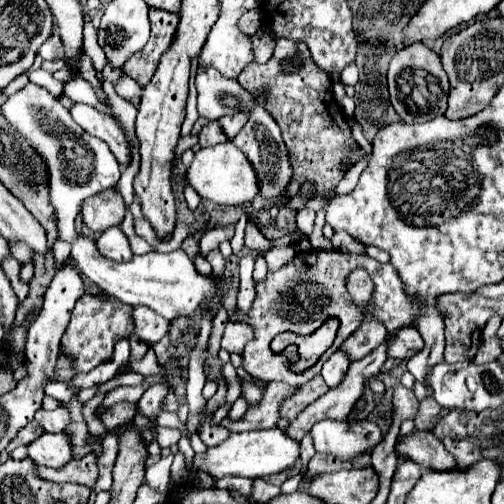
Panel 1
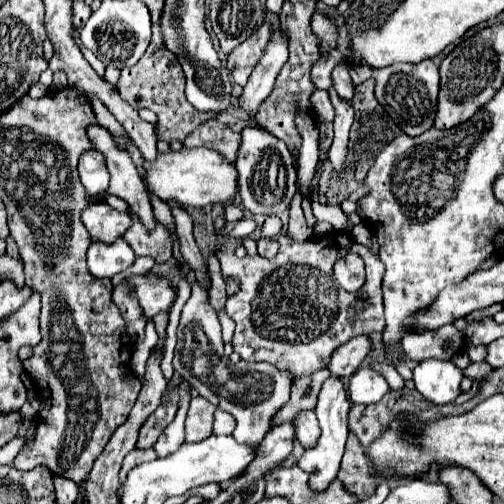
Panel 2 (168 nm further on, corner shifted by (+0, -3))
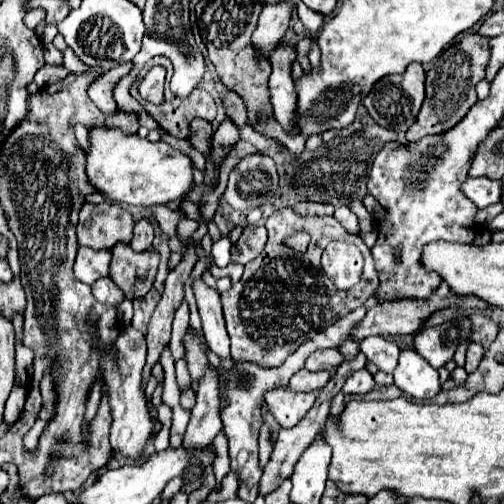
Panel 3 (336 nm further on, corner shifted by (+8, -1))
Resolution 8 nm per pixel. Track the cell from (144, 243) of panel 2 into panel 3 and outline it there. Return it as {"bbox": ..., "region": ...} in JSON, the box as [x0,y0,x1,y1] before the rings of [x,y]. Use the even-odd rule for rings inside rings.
{"bbox":[110,243,160,299],"region":[[[116,243],[116,247],[112,247],[110,277],[126,293],[126,299],[144,297],[152,287],[158,263],[160,255],[154,247],[138,253],[126,243]]]}

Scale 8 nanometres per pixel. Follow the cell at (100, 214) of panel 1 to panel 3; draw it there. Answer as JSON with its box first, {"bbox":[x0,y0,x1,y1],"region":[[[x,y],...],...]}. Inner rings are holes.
{"bbox":[76,201,134,249],"region":[[[104,201],[100,205],[84,203],[76,227],[78,243],[92,249],[112,249],[116,243],[130,243],[134,219],[128,209],[118,203]]]}

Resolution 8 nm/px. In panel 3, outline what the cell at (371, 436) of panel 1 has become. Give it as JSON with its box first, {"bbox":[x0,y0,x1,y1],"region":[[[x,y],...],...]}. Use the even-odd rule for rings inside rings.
{"bbox":[264,387,317,429],"region":[[[280,387],[268,391],[264,397],[266,397],[268,411],[274,415],[278,425],[290,429],[292,425],[300,423],[300,419],[312,408],[317,392],[292,393],[288,387]]]}

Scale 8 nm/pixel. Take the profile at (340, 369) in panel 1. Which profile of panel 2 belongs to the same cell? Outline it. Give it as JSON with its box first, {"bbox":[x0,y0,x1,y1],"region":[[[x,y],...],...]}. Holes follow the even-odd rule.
{"bbox":[298,377,350,493],"region":[[[330,377],[322,385],[322,391],[320,391],[320,397],[318,397],[318,405],[316,405],[316,415],[318,415],[318,423],[320,423],[322,435],[320,435],[318,443],[312,449],[306,449],[304,455],[298,461],[298,467],[310,475],[308,485],[316,493],[326,491],[328,485],[338,475],[340,459],[344,455],[344,445],[346,445],[346,437],[348,437],[348,411],[350,411],[350,401],[346,397],[342,381],[338,377]]]}

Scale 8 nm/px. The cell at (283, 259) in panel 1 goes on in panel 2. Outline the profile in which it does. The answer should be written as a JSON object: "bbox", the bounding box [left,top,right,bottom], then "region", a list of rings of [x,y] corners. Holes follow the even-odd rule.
{"bbox":[256,237,278,259],"region":[[[260,237],[256,243],[258,243],[258,255],[260,255],[260,257],[272,259],[272,257],[278,253],[278,241],[276,241],[276,239]]]}

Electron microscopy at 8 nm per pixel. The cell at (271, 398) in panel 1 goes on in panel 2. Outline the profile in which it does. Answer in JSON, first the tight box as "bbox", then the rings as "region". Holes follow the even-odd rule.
{"bbox":[274,369,330,425],"region":[[[320,369],[316,373],[310,373],[306,377],[298,377],[292,385],[292,395],[290,395],[290,401],[284,405],[284,409],[280,409],[280,413],[276,413],[276,421],[274,425],[278,423],[284,423],[284,421],[290,421],[298,411],[304,411],[304,409],[314,409],[316,407],[316,401],[318,401],[318,393],[320,393],[320,387],[322,383],[330,377],[328,369]]]}

